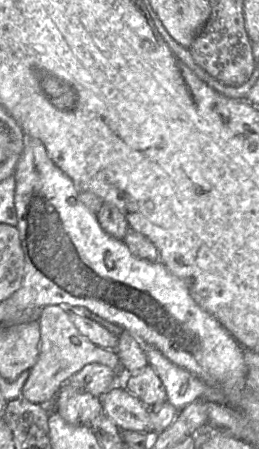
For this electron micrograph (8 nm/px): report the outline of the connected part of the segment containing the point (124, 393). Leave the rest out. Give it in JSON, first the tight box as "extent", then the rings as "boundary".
{"extent":[101,384,153,433],"boundary":[[[122,384],[113,385],[101,398],[103,414],[122,431],[133,430],[151,433],[153,430],[150,409]]]}

